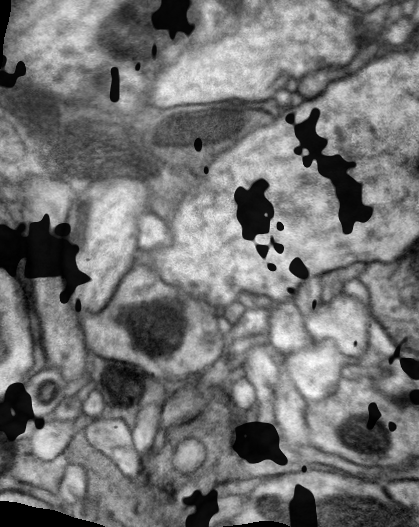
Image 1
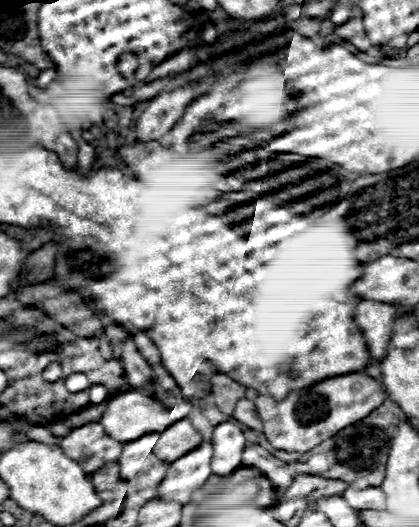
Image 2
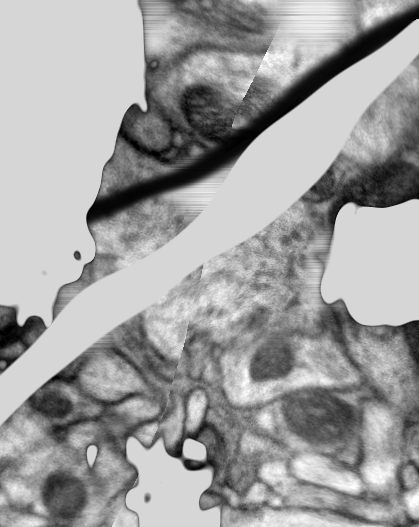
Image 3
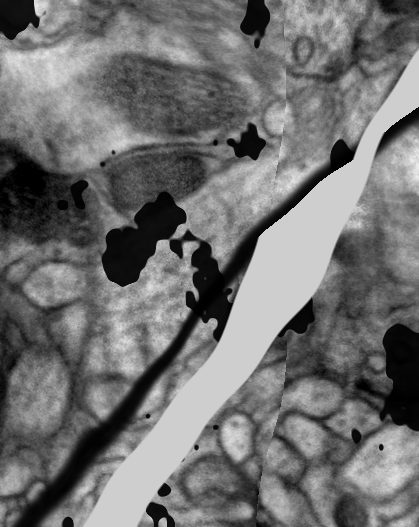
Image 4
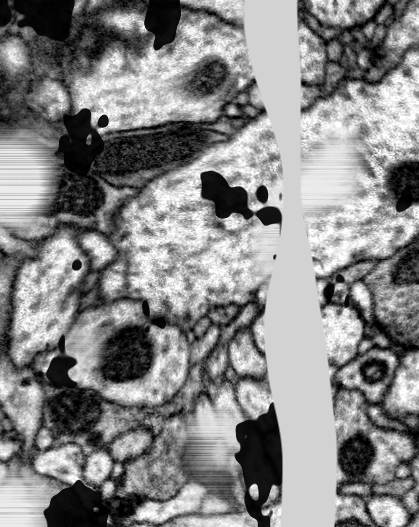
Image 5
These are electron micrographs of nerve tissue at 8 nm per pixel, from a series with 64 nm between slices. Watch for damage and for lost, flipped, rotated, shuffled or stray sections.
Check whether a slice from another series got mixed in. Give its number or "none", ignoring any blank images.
none

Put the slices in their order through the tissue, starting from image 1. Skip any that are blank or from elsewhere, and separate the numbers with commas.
1, 5, 3, 2, 4

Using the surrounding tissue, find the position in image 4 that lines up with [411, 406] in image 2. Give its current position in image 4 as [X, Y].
[50, 412]

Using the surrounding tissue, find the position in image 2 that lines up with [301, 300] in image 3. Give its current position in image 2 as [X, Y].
[323, 335]

